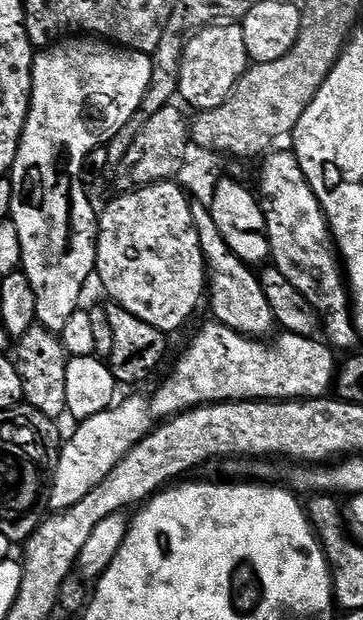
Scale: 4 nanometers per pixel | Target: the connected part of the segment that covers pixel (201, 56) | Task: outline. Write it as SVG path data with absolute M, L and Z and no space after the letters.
M239 24L207 26L205 30L195 34L190 44L186 44L186 52L180 65L179 101L185 107L193 106L193 111L196 112L213 110L226 104L232 89L236 87L236 81L248 71L249 65L246 36L242 36Z

